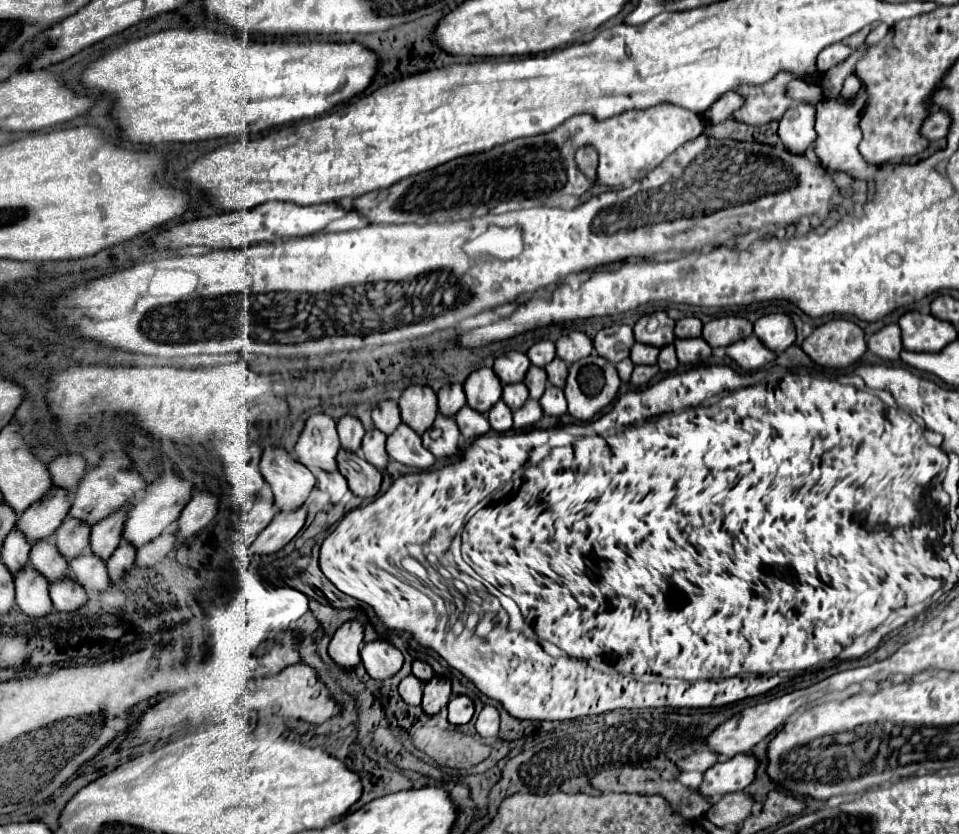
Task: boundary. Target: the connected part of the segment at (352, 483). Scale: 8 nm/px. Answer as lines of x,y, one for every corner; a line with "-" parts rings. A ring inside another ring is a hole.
359,458
359,470
351,468
349,464
341,464
343,468
339,472
343,472
343,476
349,482
349,490
359,496
359,498
371,498
379,492
381,488
381,472
371,466
367,460

